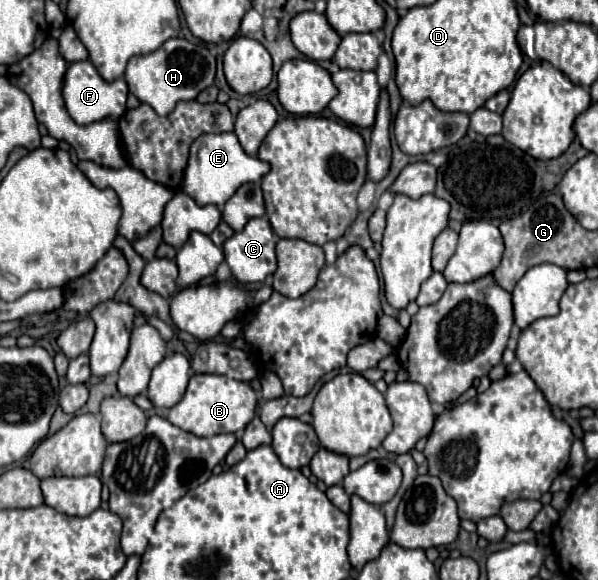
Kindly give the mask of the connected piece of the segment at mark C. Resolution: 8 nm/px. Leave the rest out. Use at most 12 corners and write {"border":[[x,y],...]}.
{"border":[[251,218],[223,244],[239,282],[263,282],[277,268],[277,236]]}

